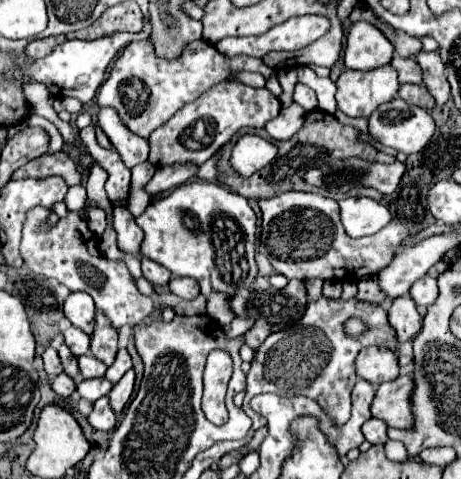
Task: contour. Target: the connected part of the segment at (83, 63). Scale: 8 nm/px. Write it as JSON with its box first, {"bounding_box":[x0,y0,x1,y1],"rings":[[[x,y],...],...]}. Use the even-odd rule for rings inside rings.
{"bounding_box":[24,20,152,104],"rings":[[[148,20],[142,32],[116,32],[112,36],[104,36],[98,40],[66,40],[58,44],[48,56],[44,56],[42,60],[36,60],[34,66],[26,66],[24,70],[34,82],[44,82],[54,98],[72,96],[86,104],[98,92],[98,86],[104,80],[104,72],[108,64],[116,58],[116,54],[134,40],[146,40],[150,32],[152,32],[152,24]]]}

